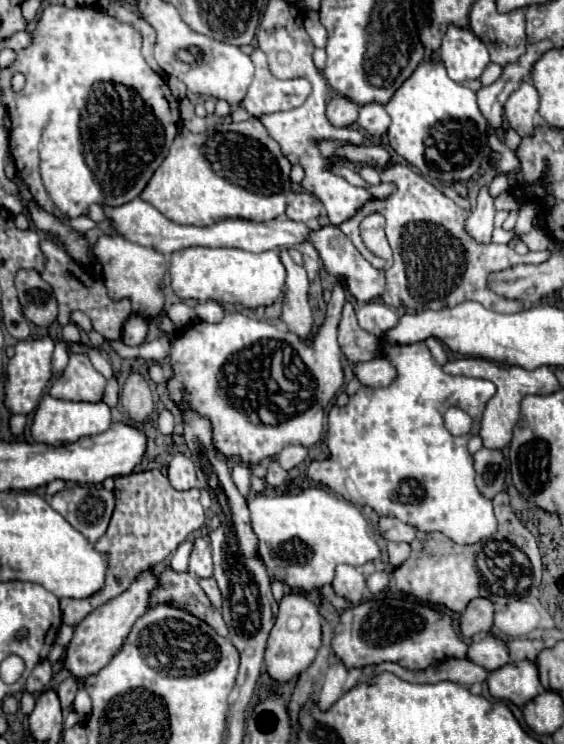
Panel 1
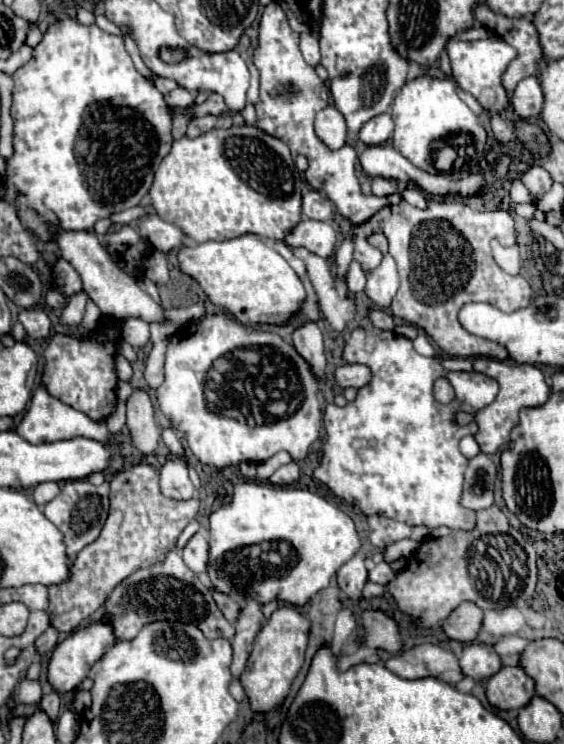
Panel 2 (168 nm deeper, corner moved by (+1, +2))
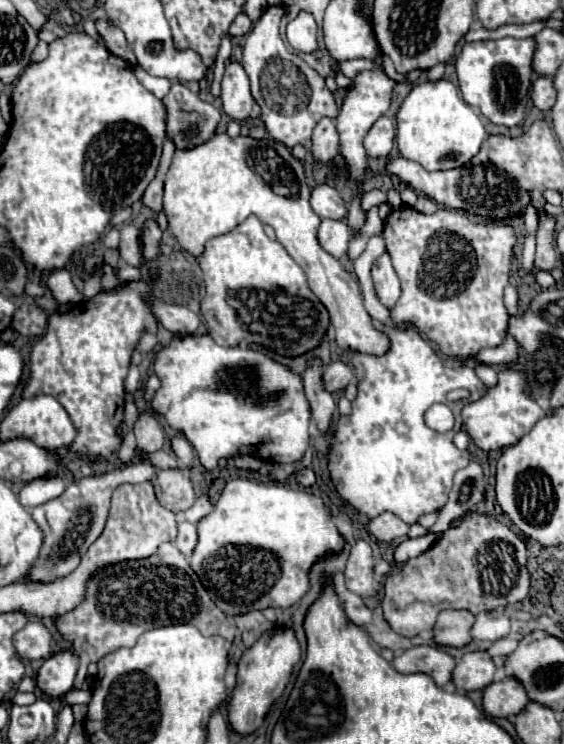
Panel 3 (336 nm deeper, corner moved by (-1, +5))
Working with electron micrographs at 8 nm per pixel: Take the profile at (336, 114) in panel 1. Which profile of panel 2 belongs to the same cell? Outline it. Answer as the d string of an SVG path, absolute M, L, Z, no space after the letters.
M325 107L315 117L315 133L329 149L341 149L347 137L343 115L335 107Z

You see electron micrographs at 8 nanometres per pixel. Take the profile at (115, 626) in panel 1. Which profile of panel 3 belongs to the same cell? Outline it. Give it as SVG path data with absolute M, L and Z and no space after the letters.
M61 650L43 662L35 682L47 696L61 698L73 688L77 666L79 658L71 650Z

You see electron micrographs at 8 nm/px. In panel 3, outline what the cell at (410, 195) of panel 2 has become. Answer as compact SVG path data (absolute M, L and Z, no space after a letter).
M419 194L419 200L417 200L415 208L417 208L419 212L423 212L423 214L433 214L433 212L435 212L439 206L437 206L437 202L433 202L431 198L427 198L427 196Z

